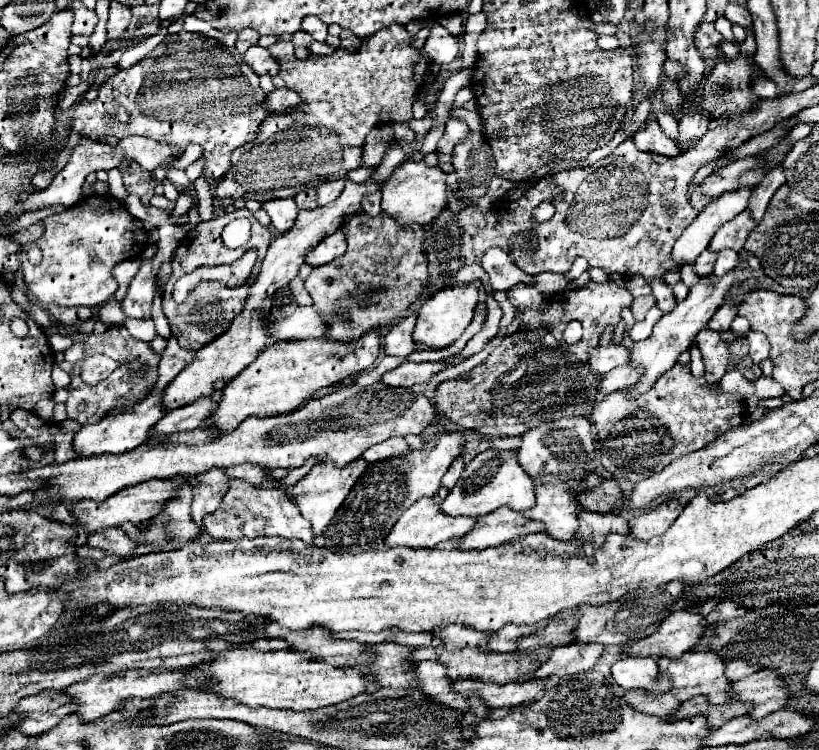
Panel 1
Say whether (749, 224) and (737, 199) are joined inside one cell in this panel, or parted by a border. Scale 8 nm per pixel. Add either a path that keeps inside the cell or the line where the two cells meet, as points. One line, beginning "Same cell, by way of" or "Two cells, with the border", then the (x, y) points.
Two cells, with the border (707, 249), (714, 234), (728, 220), (732, 220), (740, 212), (746, 210)

